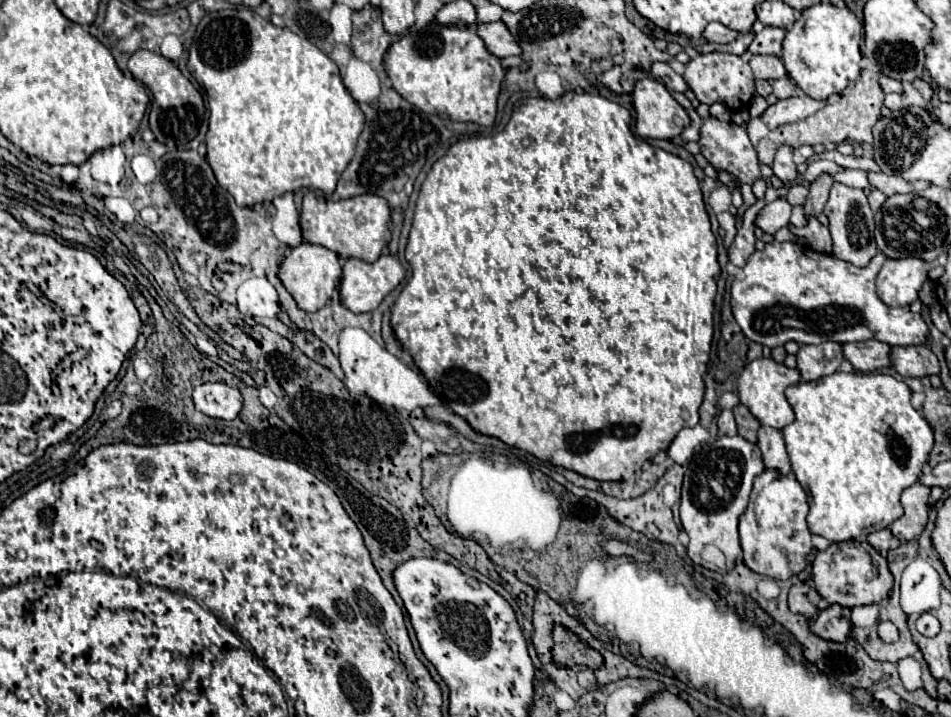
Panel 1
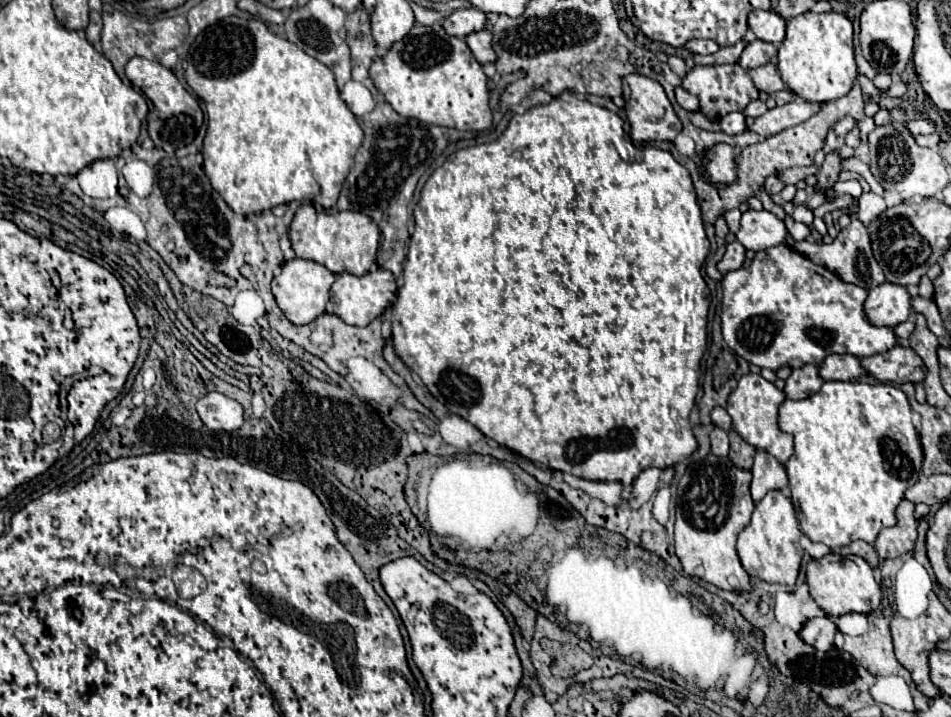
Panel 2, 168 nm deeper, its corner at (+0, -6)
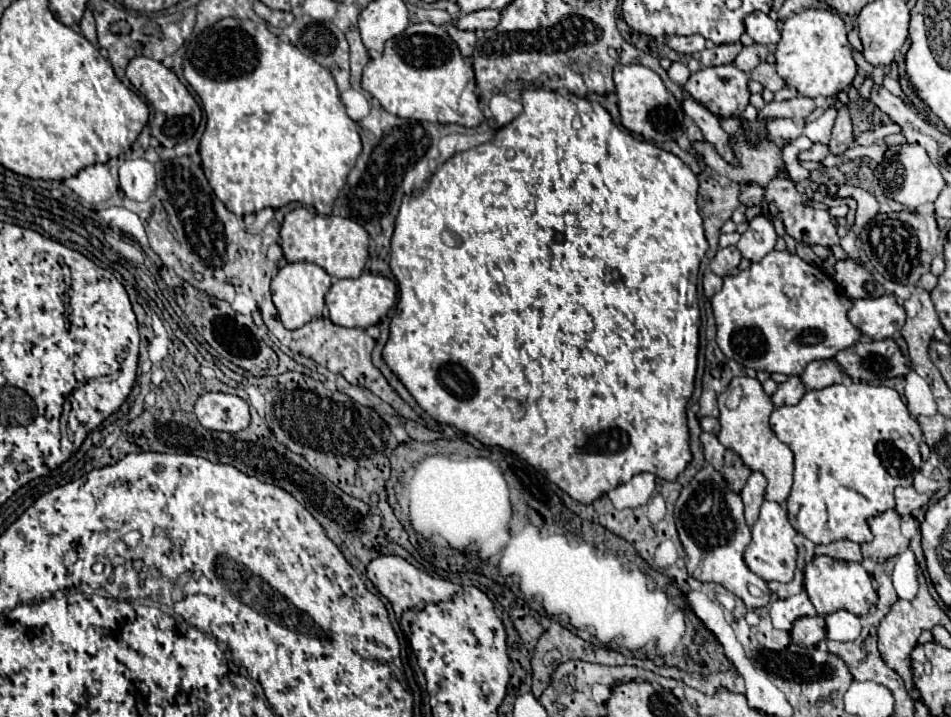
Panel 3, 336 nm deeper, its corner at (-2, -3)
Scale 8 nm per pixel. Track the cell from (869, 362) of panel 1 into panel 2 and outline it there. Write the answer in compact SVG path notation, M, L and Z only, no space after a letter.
M827 355L819 365L819 377L823 381L853 381L865 375L861 363L853 355Z

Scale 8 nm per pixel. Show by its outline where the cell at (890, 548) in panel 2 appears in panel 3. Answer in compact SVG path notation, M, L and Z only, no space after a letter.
M887 510L869 522L873 532L873 542L861 544L863 556L877 562L885 562L891 556L901 554L909 548L909 540L901 534L901 516L897 510Z

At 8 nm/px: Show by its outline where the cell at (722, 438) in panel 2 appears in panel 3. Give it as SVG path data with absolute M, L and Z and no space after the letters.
M703 432L701 434L701 442L705 448L705 460L713 466L717 466L717 470L723 466L723 454L725 454L725 446L719 442L719 438L711 432Z

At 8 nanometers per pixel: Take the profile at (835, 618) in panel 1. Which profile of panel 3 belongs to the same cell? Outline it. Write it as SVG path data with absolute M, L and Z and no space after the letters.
M805 616L795 620L793 630L791 630L791 638L795 644L805 646L805 648L813 648L819 642L823 642L827 636L825 630L825 618L823 616Z

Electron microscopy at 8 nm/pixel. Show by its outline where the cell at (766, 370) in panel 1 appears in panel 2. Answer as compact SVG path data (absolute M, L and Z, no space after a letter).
M743 375L737 383L737 387L733 389L733 393L727 399L727 413L731 415L731 423L733 429L737 431L737 435L747 441L749 445L753 445L755 449L761 449L769 455L773 455L779 463L787 463L789 457L793 455L793 439L791 435L783 433L777 425L777 411L779 405L785 401L785 393L781 389L777 389L773 383L765 381L761 375Z

